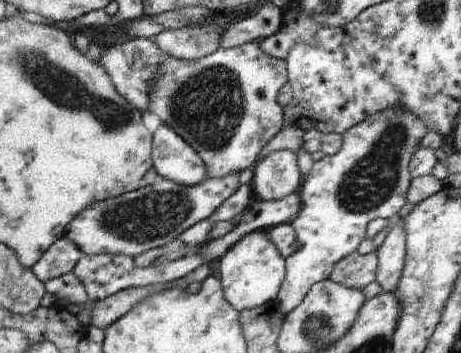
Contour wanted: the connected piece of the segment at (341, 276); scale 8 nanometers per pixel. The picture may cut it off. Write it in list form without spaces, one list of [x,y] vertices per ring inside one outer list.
[[[357,251],[335,264],[331,280],[348,288],[361,288],[376,279],[378,259],[375,251],[365,256]]]

